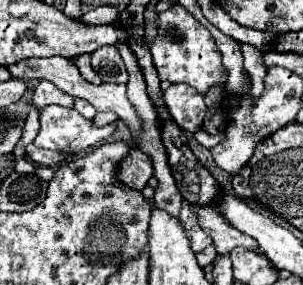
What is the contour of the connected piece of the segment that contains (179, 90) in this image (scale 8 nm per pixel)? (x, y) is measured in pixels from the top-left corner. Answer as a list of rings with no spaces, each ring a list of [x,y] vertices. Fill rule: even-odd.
[[[171,84],[163,94],[165,106],[171,112],[175,124],[185,132],[197,132],[205,120],[207,106],[203,96],[189,84]]]

